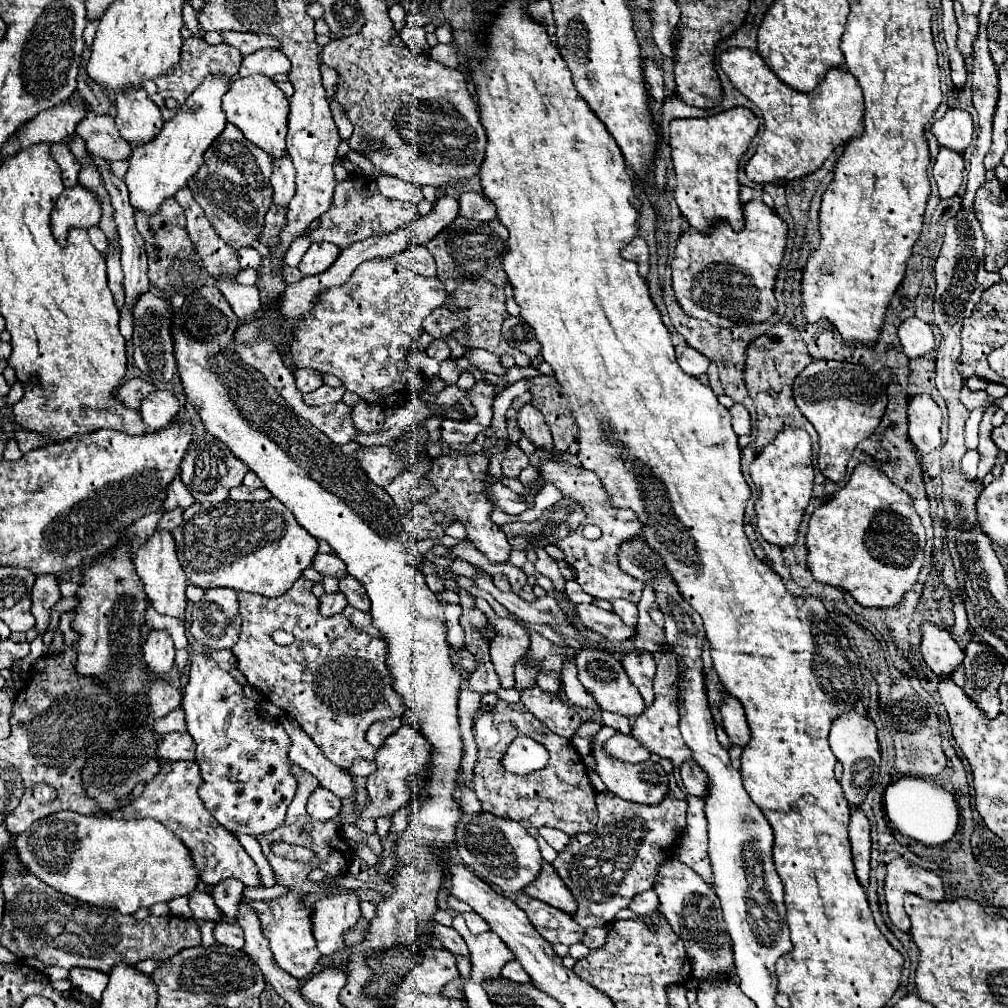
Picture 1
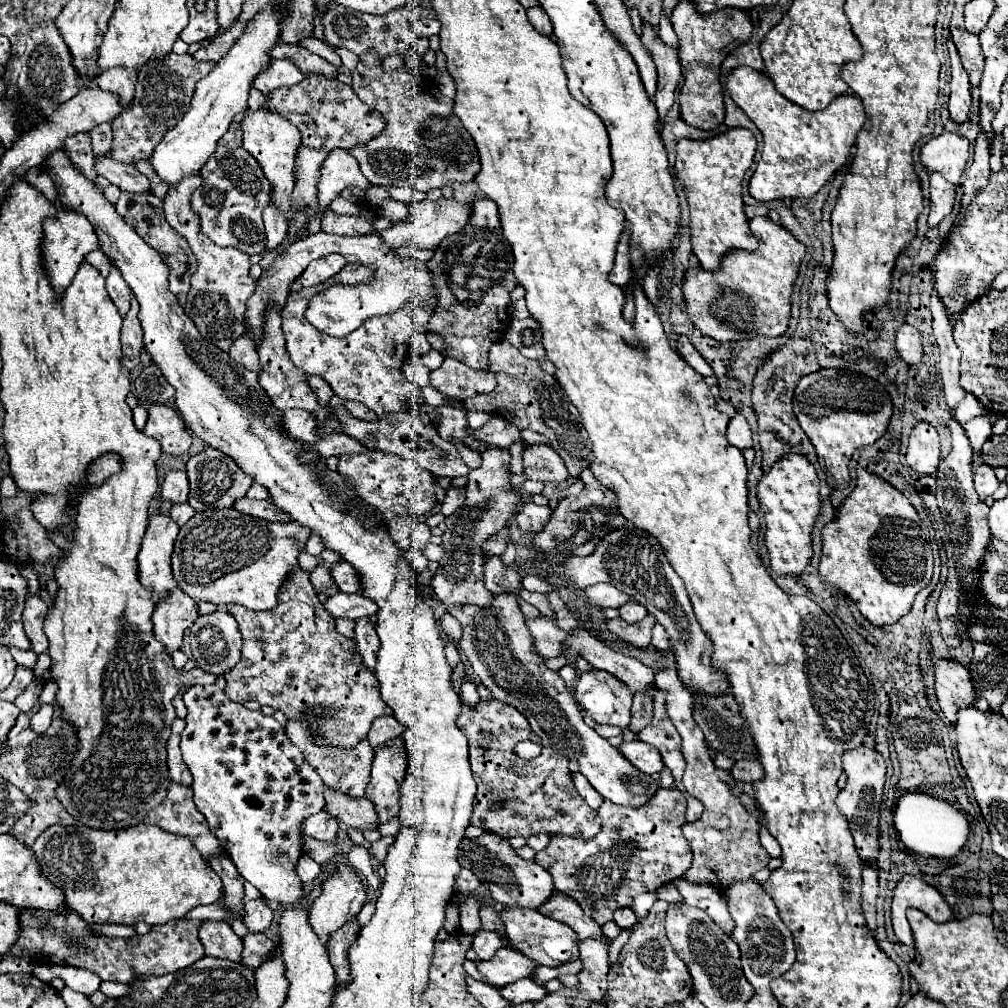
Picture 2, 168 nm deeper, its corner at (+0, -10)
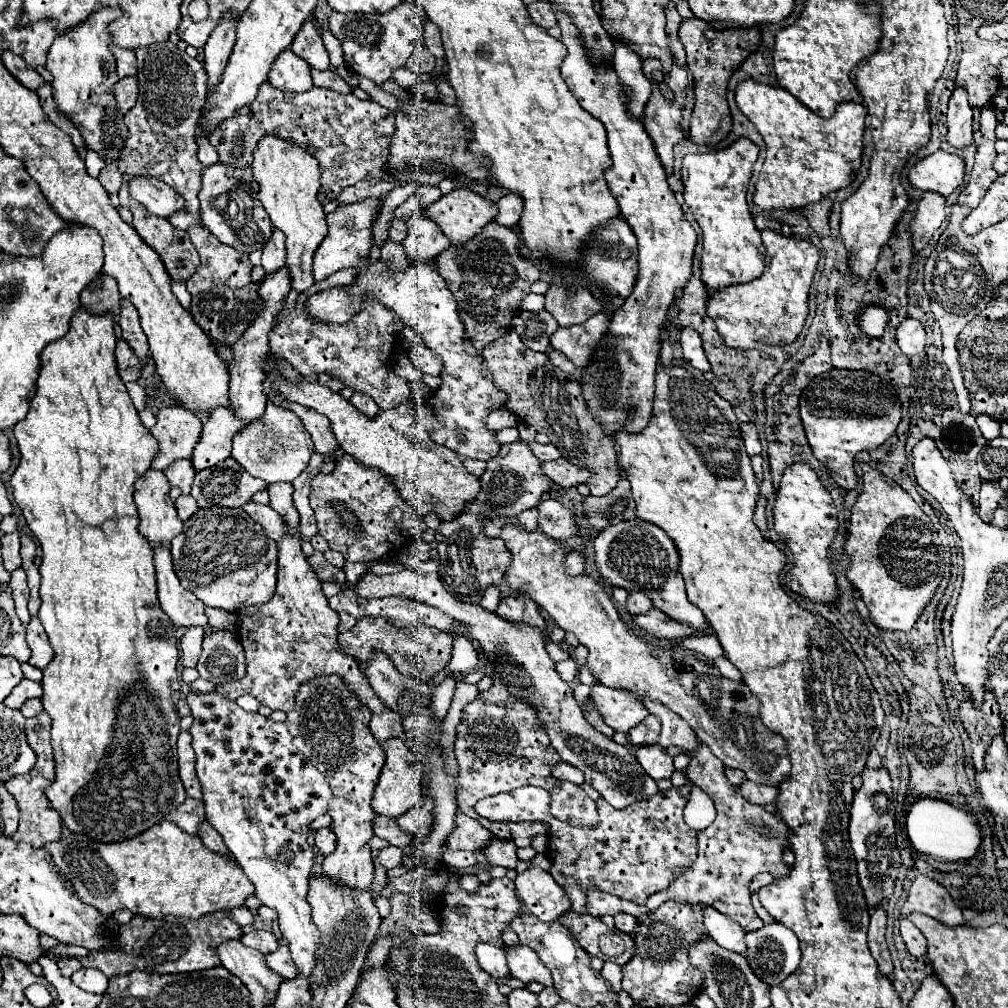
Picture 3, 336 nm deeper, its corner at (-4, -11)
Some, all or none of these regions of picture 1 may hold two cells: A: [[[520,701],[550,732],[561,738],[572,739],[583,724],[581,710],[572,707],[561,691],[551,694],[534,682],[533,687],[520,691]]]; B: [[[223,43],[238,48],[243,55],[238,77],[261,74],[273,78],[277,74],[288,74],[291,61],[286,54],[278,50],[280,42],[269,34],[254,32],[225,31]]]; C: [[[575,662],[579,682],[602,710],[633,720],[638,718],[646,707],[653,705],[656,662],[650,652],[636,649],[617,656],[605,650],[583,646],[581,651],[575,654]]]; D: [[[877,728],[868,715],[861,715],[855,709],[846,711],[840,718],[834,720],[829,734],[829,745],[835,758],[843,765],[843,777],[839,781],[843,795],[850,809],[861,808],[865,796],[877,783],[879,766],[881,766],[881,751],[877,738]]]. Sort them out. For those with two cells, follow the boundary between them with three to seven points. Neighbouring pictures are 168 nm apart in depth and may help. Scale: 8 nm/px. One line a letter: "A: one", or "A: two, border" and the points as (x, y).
A: one
B: two, border (277, 49), (275, 47), (262, 47), (244, 57)
C: two, border (619, 656), (618, 658), (628, 679), (638, 690), (645, 707)
D: one

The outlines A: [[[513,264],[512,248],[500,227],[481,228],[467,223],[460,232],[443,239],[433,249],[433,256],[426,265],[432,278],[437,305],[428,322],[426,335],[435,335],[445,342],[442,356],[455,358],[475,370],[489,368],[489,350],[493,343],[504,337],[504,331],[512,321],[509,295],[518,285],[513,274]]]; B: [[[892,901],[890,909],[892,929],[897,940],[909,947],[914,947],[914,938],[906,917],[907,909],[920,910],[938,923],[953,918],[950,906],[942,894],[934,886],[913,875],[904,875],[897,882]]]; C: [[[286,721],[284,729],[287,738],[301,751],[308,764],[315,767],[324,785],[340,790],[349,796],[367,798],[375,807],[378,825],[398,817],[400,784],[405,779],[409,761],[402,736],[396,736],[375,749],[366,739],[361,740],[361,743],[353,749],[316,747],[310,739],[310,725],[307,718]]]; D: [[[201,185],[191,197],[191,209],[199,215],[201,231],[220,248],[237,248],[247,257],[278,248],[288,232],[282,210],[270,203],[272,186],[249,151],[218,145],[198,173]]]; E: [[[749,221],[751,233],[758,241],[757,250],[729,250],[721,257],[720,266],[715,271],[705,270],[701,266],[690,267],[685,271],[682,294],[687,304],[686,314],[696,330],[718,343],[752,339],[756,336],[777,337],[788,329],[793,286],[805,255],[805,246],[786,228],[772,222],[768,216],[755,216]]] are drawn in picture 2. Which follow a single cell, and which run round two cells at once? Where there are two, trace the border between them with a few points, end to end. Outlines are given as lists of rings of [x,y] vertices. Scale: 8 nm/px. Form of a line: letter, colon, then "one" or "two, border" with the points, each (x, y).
A: one
B: one
C: two, border (374, 749), (369, 779), (364, 788), (364, 796)
D: two, border (270, 203), (261, 212), (267, 250)
E: one

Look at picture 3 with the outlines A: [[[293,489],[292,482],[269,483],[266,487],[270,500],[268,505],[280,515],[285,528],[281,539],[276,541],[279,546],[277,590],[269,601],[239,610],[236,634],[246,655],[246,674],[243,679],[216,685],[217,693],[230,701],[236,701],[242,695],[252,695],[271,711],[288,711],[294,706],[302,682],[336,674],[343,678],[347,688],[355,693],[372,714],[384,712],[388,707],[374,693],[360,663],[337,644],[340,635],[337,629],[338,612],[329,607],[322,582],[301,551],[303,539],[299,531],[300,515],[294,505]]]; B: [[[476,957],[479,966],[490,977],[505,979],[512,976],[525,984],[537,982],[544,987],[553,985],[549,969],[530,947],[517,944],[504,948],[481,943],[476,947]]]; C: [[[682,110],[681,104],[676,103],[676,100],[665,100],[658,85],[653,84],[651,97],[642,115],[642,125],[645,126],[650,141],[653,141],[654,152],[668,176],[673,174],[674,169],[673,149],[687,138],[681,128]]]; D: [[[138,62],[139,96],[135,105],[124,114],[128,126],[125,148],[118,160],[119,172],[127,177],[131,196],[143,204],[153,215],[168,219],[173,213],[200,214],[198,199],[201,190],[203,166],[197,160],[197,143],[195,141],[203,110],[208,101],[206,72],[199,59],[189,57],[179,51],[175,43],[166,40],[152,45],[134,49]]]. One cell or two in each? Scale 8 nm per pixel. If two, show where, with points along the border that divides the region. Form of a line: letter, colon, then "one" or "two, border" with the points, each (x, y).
A: one
B: two, border (506, 948), (505, 959), (510, 975)
C: one
D: two, border (127, 177), (147, 175), (162, 180), (181, 195), (184, 199), (186, 210)

